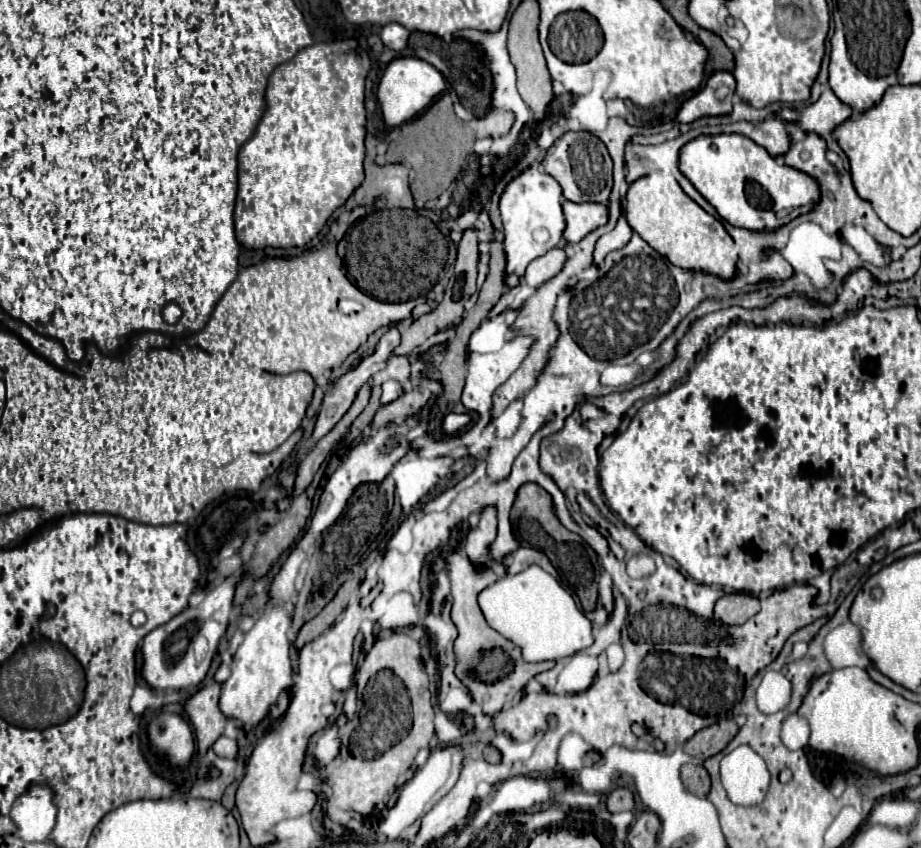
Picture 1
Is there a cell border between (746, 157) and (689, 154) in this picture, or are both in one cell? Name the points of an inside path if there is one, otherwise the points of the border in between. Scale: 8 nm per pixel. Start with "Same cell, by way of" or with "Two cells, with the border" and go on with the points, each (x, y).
Same cell, by way of (729, 158)

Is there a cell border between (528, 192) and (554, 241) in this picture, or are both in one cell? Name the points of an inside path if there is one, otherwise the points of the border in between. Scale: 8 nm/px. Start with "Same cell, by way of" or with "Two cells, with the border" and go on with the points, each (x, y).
Same cell, by way of (547, 212)

